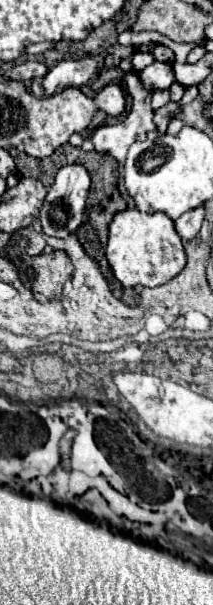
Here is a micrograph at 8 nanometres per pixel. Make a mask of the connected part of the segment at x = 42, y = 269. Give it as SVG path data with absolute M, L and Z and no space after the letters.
M64 251L26 257L18 267L18 277L22 285L30 289L34 299L40 303L52 301L62 291L72 273L74 267Z

